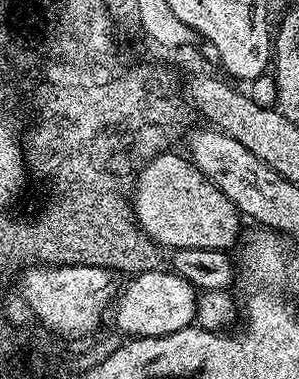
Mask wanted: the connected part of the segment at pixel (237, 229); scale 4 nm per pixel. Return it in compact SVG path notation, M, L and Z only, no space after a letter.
M173 153L150 157L136 175L131 197L138 226L150 241L170 251L183 248L232 251L241 234L241 211L188 157L180 158Z

